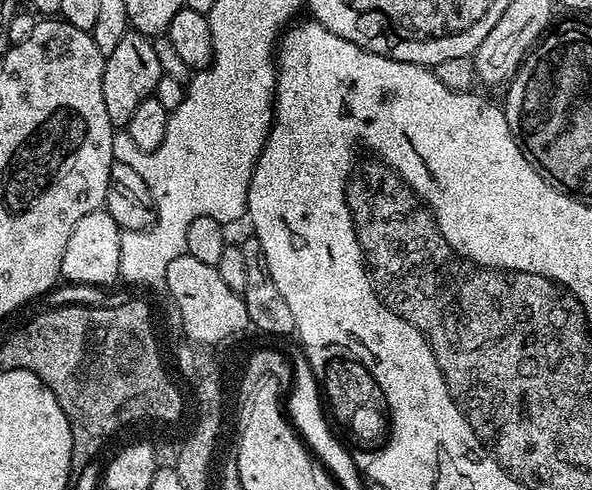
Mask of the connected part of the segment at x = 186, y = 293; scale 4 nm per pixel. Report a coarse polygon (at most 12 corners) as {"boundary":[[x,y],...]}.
{"boundary":[[172,259],[170,293],[191,342],[217,347],[251,328],[217,268]]}

